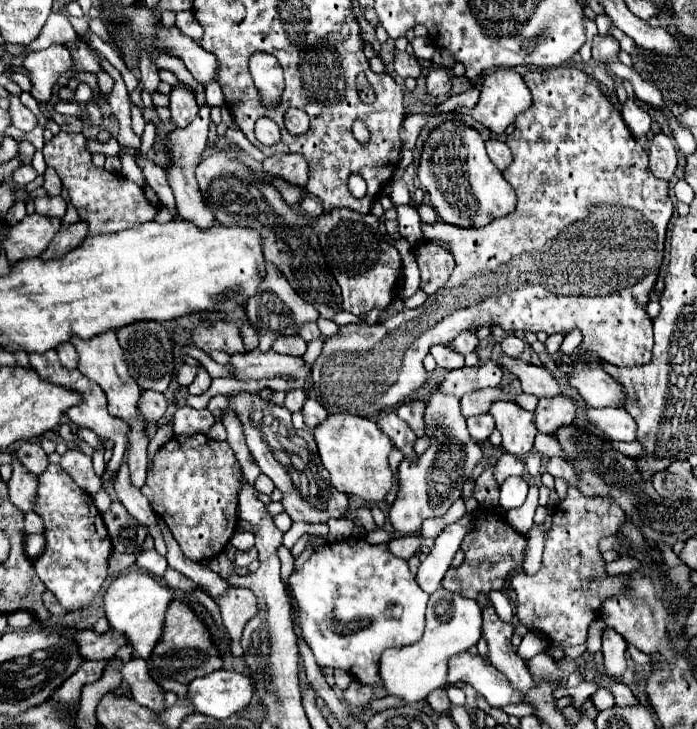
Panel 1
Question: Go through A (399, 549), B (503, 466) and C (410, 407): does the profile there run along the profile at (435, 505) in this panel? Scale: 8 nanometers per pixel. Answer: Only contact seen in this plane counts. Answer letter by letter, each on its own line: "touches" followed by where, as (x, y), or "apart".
A: touches (403, 535)
B: apart
C: touches (424, 419)

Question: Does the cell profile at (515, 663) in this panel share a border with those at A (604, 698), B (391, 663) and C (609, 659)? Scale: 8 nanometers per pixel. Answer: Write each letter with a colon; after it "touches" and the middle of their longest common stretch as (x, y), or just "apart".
A: apart
B: touches (481, 622)
C: apart

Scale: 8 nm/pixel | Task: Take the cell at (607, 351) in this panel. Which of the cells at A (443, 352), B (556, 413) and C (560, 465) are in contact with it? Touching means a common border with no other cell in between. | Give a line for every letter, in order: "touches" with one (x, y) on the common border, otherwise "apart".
A: touches (435, 344)
B: apart
C: apart

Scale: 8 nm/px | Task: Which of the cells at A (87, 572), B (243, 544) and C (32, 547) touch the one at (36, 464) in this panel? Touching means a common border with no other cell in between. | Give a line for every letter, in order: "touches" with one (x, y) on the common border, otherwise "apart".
A: touches (43, 470)
B: apart
C: apart

